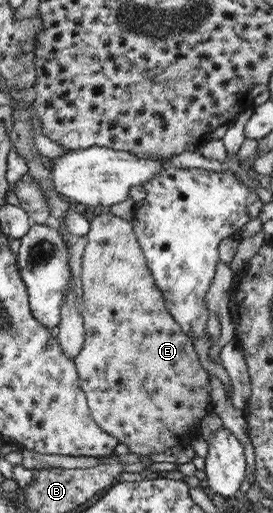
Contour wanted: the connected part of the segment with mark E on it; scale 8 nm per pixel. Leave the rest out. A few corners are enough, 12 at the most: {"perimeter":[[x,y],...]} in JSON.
{"perimeter":[[95,211],[73,358],[129,453],[188,443],[211,376],[131,222]]}

